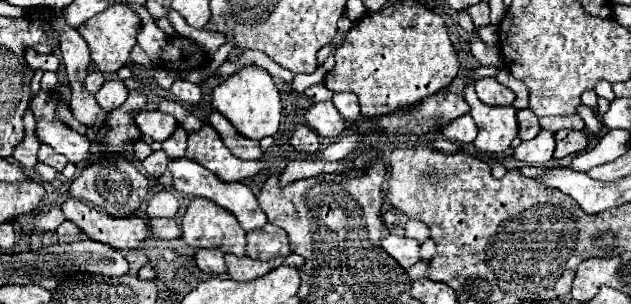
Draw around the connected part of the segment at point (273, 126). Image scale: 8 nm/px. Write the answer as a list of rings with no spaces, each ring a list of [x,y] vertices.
[[[254,64],[244,66],[242,70],[230,74],[222,84],[218,84],[212,90],[212,108],[224,114],[242,136],[252,140],[262,140],[264,136],[272,136],[278,130],[280,112],[282,112],[280,94],[278,88],[274,86],[272,76],[268,74],[268,70]]]

